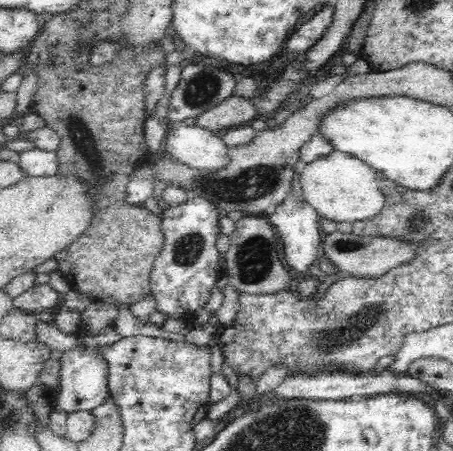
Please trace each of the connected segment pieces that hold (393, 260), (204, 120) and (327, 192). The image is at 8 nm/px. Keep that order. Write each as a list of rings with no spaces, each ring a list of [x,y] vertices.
[[[334,231],[323,237],[322,247],[324,256],[337,266],[338,272],[353,278],[380,280],[380,276],[387,275],[393,268],[412,262],[428,243],[435,243],[434,237],[426,237],[425,240],[400,240],[394,236],[360,236],[353,232],[344,234]]]
[[[232,95],[195,117],[195,124],[210,132],[221,133],[242,122],[256,119],[256,116],[258,116],[257,108],[252,98]]]
[[[335,151],[307,163],[302,170],[300,185],[307,205],[336,223],[364,221],[380,214],[385,206],[383,193],[379,190],[380,174],[354,156]]]

